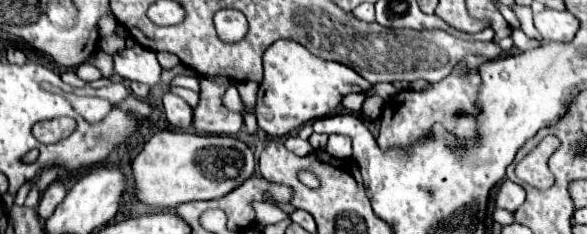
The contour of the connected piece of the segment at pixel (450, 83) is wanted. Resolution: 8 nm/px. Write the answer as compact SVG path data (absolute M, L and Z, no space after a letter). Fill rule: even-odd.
M465 56L445 80L429 84L429 88L419 92L403 90L391 98L381 114L381 132L377 136L379 148L393 148L397 144L407 146L413 140L427 136L435 122L443 124L443 128L457 138L471 136L475 132L475 94L481 86L479 64L481 60L477 56ZM465 68L469 70L467 74L461 72Z

